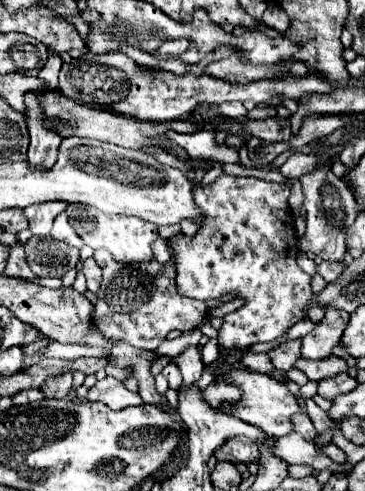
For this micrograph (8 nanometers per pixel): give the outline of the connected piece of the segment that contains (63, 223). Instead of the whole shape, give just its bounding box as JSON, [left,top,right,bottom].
[51,214,83,248]

